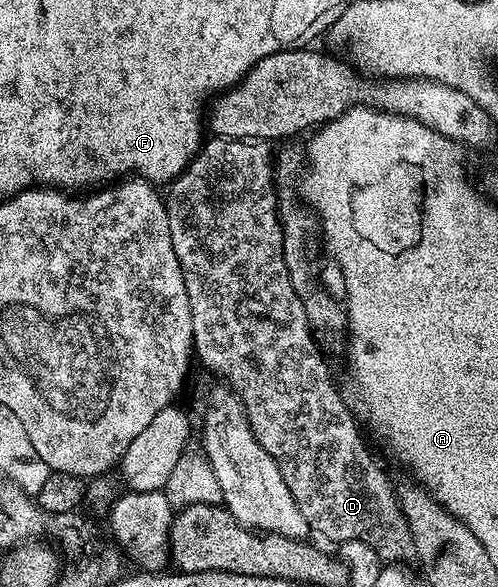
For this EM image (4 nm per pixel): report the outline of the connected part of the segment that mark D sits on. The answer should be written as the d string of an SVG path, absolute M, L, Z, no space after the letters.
M210 137L203 142L199 152L186 167L186 170L169 184L165 192L164 202L168 213L168 229L172 233L172 249L176 249L176 257L182 266L184 281L188 289L188 301L192 309L192 329L194 330L194 351L202 358L206 367L219 371L225 382L238 393L238 400L244 405L248 421L252 425L252 433L256 433L256 441L268 449L268 453L276 461L288 489L292 489L292 497L296 497L296 505L300 505L300 513L304 513L304 521L308 521L311 532L316 536L323 535L326 539L359 539L372 549L376 549L379 559L394 565L407 554L413 552L414 542L412 533L408 529L408 521L398 504L398 493L391 483L386 471L374 460L372 452L366 448L362 435L358 432L358 423L350 412L348 404L342 400L334 379L330 376L330 367L326 364L323 348L319 340L310 329L310 322L306 316L304 305L296 293L290 280L288 265L284 261L282 252L282 220L278 218L278 197L276 194L276 171L272 166L271 144L265 139L224 139Z

